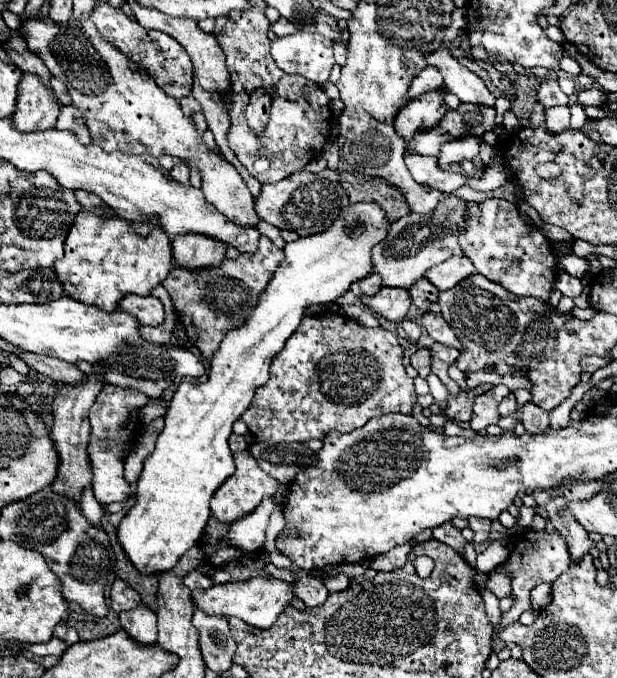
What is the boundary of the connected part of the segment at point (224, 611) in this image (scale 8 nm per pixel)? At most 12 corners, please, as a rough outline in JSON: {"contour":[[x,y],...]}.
{"contour":[[251,577],[193,591],[207,615],[269,629],[293,583]]}

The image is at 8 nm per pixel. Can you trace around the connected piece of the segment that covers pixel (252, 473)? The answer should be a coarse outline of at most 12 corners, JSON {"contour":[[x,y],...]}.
{"contour":[[249,455],[211,497],[223,523],[247,517],[281,487]]}

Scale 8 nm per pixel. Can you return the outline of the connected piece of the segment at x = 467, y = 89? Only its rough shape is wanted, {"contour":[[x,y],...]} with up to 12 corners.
{"contour":[[445,45],[427,53],[445,89],[463,103],[495,103],[483,79]]}

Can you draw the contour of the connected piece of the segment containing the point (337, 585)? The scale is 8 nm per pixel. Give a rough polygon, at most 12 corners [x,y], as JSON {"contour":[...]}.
{"contour":[[343,573],[325,577],[323,583],[331,593],[349,587]]}

